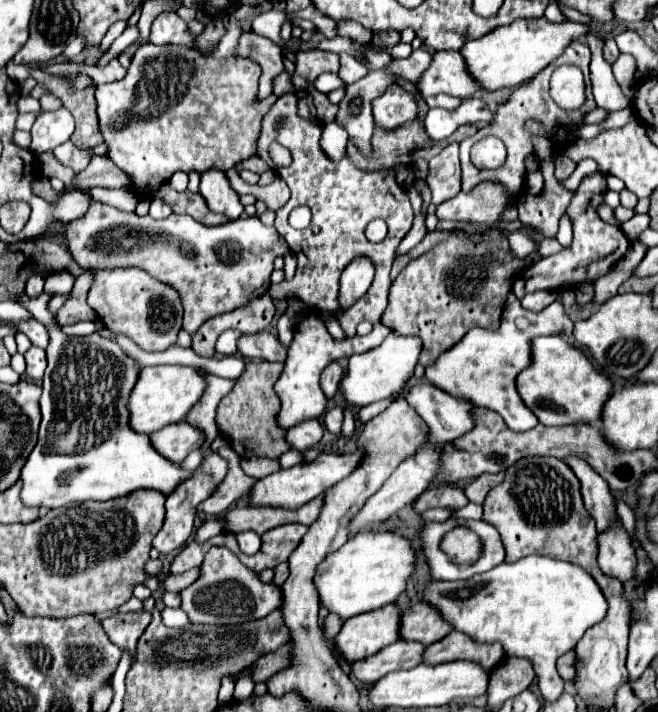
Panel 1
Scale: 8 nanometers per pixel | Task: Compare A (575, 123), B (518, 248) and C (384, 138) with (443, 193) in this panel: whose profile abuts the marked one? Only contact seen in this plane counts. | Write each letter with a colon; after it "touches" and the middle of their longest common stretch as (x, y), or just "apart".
A: touches (460, 166)
B: apart
C: touches (437, 154)

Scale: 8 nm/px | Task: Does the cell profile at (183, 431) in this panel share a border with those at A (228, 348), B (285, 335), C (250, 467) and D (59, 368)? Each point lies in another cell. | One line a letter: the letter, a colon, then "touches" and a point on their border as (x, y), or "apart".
A: apart
B: apart
C: apart
D: touches (161, 452)

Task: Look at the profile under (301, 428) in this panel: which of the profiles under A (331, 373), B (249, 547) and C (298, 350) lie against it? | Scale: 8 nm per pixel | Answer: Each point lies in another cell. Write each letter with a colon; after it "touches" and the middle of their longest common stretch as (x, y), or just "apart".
A: apart
B: apart
C: touches (302, 420)

